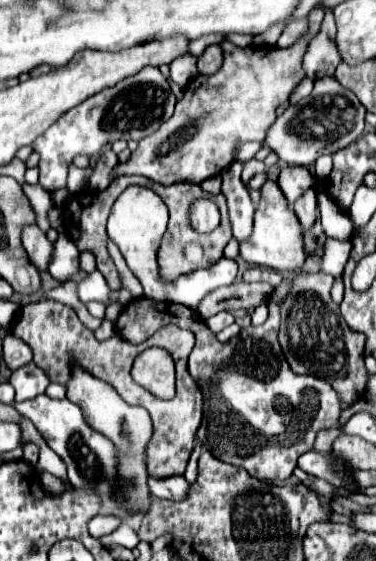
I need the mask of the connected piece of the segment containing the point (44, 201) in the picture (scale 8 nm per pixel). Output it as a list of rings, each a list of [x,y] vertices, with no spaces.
[[[25,183],[25,185],[23,185],[23,193],[25,193],[25,197],[29,199],[33,211],[37,213],[37,225],[41,227],[41,231],[47,231],[47,229],[51,227],[47,213],[49,213],[49,209],[57,207],[55,201],[53,201],[53,197],[51,197],[51,193],[45,191],[39,183],[37,183],[37,185],[27,185],[27,183]]]

